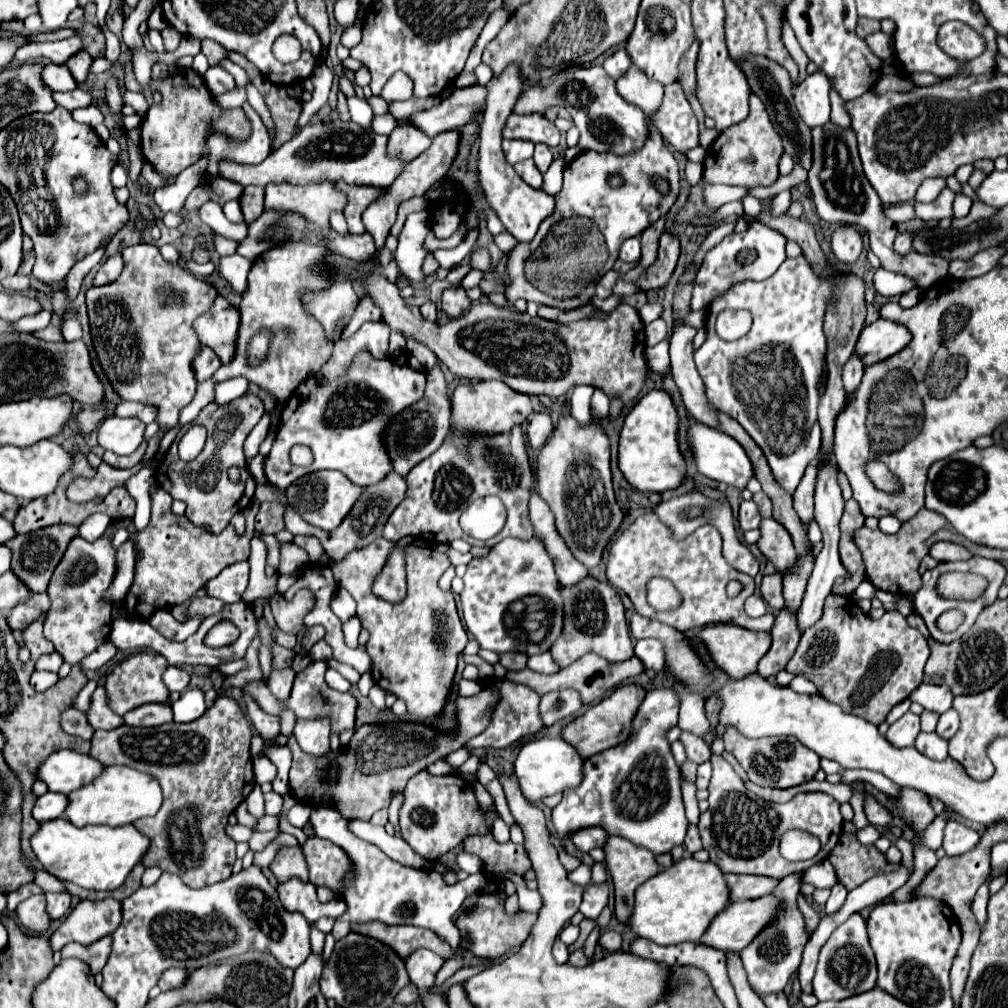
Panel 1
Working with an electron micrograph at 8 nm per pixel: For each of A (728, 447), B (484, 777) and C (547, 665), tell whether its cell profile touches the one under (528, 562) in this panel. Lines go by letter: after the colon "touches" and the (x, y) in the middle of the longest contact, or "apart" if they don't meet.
A: apart
B: apart
C: touches (539, 653)

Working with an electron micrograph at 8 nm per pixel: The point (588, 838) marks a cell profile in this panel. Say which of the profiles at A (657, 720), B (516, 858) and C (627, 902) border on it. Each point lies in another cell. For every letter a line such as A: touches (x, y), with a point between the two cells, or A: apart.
A: touches (592, 826)
B: apart
C: touches (607, 842)

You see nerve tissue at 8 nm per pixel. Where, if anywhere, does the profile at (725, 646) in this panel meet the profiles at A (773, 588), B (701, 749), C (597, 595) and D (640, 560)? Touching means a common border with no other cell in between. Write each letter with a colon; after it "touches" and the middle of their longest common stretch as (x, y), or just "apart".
A: apart
B: apart
C: apart
D: touches (735, 624)

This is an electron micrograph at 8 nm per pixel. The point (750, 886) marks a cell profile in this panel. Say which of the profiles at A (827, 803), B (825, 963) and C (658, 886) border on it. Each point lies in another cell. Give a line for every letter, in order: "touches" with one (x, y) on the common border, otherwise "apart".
A: touches (752, 874)
B: apart
C: touches (727, 886)

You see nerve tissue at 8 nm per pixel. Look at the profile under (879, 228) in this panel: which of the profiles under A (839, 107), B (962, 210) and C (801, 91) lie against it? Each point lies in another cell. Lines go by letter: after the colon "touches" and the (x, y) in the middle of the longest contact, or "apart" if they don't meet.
A: touches (839, 126)
B: apart
C: touches (819, 126)

